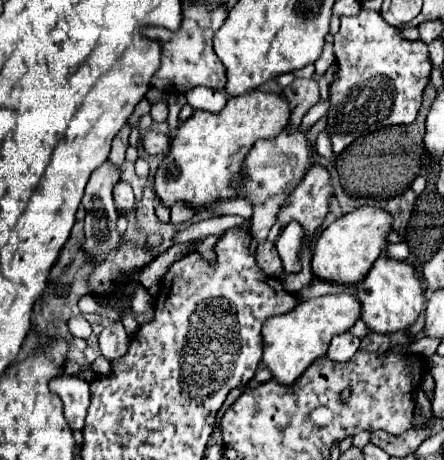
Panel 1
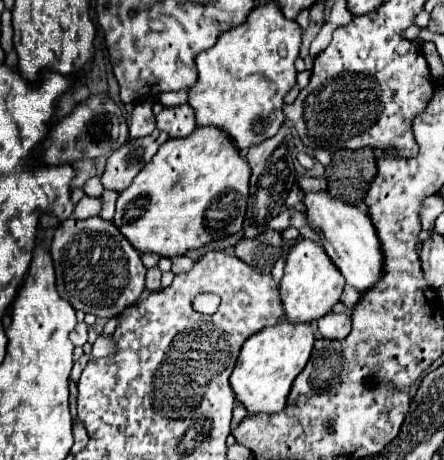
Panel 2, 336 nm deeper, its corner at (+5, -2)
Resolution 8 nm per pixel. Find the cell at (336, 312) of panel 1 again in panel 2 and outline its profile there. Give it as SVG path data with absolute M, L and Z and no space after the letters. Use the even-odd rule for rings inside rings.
M281 320L275 326L247 338L231 374L231 388L237 402L241 402L249 414L281 412L285 408L293 380L311 358L315 340L317 336L309 322L293 324L289 320Z

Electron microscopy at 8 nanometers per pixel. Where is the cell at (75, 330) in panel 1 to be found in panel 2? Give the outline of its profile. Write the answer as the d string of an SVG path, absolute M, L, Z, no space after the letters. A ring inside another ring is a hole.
M79 322L73 332L71 332L71 342L75 346L83 346L87 342L87 324L85 322Z

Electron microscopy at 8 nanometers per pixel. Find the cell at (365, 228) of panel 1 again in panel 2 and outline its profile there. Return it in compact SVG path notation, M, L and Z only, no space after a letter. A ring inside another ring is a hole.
M299 240L285 262L285 276L281 280L279 292L285 308L285 316L289 322L313 322L331 312L333 304L339 302L341 292L345 288L345 278L339 274L337 266L331 262L323 246L313 240Z

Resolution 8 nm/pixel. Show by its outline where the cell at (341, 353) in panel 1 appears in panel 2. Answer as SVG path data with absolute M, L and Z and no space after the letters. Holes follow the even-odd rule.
M329 312L323 318L319 318L317 328L319 328L321 336L327 340L343 340L351 332L351 316L345 312L343 314Z

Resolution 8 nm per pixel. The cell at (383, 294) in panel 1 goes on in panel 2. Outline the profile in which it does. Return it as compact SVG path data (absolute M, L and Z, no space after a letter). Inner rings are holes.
M305 194L303 202L307 206L309 224L321 234L321 246L345 276L347 284L355 286L359 294L371 290L371 286L383 278L383 250L369 214L361 212L357 206L335 200L329 194Z

